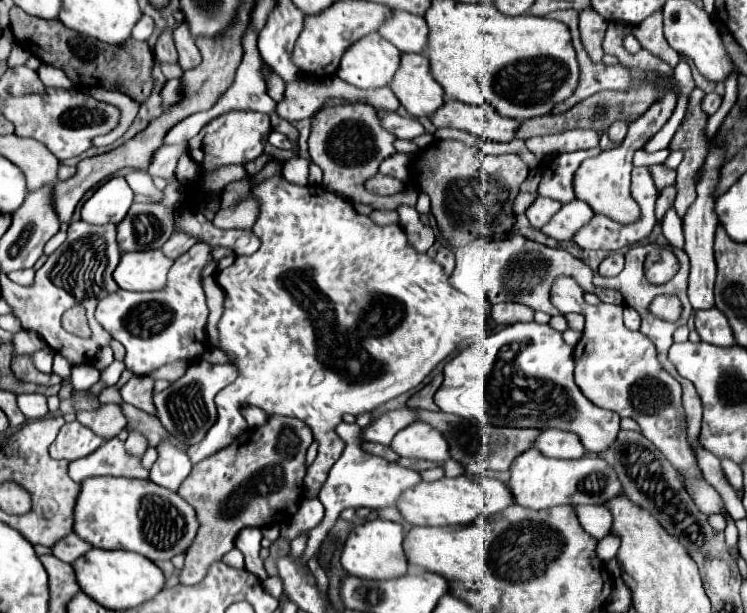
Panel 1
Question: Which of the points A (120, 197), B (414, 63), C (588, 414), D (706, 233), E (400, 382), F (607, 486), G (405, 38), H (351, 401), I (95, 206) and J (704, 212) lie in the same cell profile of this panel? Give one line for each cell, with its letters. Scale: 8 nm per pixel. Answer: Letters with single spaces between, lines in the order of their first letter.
A I
B
C
D J
E H
F
G

